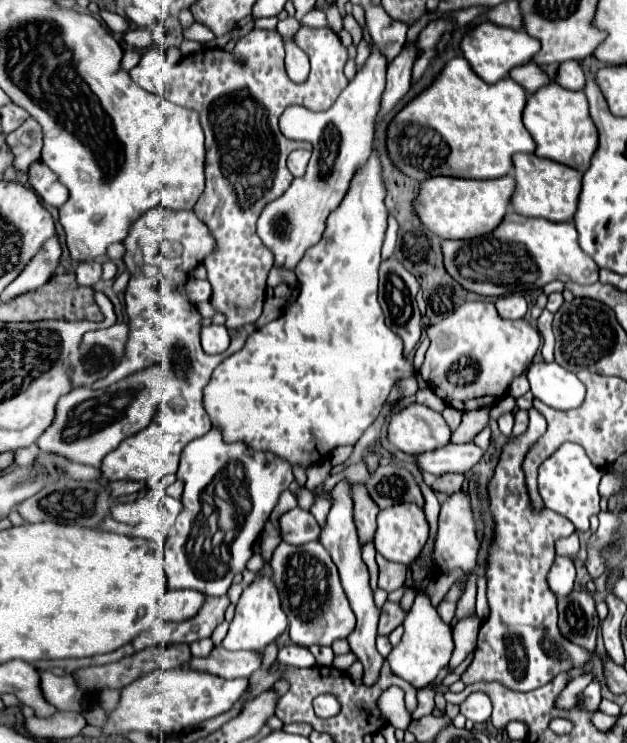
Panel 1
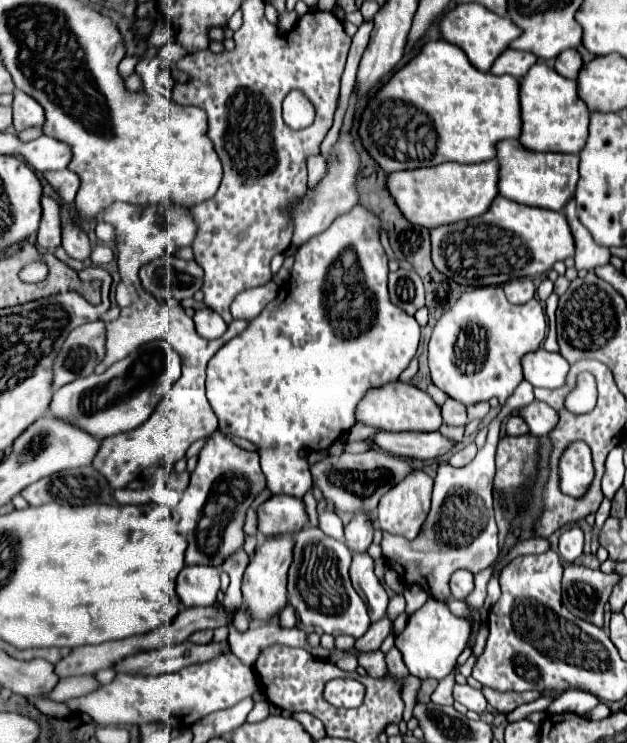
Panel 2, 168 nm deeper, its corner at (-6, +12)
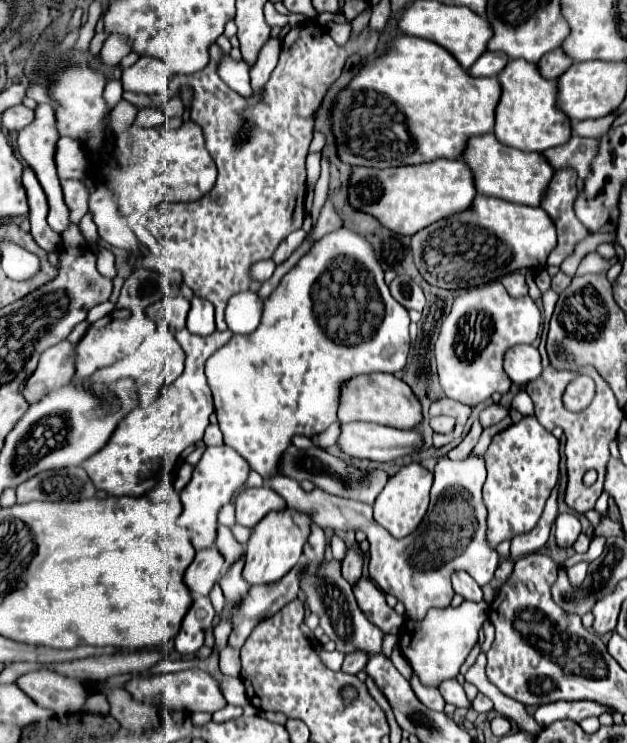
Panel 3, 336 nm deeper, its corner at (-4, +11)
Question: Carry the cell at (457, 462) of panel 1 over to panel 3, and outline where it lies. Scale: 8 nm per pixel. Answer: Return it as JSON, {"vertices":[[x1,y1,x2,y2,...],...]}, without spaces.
{"vertices":[[350,423,342,425,340,449,350,457,370,461,394,461,398,457,416,453,424,445,420,431,400,431,378,423]]}

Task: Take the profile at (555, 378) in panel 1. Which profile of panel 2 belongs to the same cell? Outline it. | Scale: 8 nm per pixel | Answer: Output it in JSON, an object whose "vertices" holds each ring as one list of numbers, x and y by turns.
{"vertices":[[538,348,534,352,528,352,522,360,522,372,524,380,532,386,540,388,560,388,564,386,566,374,570,364,554,352,548,352,544,348]]}

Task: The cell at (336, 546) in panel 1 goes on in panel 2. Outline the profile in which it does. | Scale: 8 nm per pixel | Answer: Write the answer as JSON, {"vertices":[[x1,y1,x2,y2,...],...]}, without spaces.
{"vertices":[[368,552,354,554,352,566,350,566,350,578,352,578,354,590,362,596,362,600,368,606,370,620,372,622,382,620,386,614,388,596,382,582,374,574,374,560,368,556]]}

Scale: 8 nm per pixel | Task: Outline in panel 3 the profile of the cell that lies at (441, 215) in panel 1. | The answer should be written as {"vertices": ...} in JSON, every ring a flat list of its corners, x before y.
{"vertices":[[438,159,422,165,394,169,354,167,350,181,350,203,356,209,378,217,382,225,402,235,414,235,444,217,468,211,478,193,472,169,464,159]]}

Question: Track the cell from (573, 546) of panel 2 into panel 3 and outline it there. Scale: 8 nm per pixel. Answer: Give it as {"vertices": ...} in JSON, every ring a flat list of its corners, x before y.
{"vertices":[[562,513,556,517,556,543,560,549,572,547,580,533,582,533,582,527,574,513]]}

